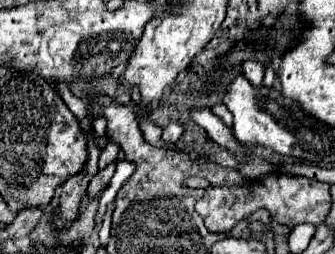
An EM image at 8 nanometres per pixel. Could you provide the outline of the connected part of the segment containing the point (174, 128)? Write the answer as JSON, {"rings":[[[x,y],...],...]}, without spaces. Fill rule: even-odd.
{"rings":[[[170,122],[164,130],[162,130],[162,140],[164,142],[176,142],[182,134],[182,126],[178,122]]]}

